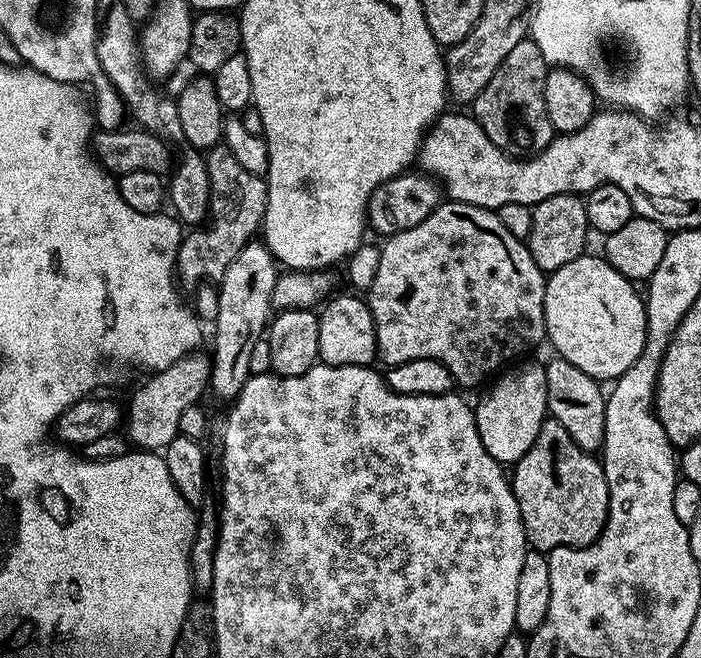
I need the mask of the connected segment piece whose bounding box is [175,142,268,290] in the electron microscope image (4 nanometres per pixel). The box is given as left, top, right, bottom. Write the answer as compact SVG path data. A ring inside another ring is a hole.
M221 142L207 149L208 162L208 219L203 226L183 237L176 252L176 270L181 289L195 289L204 282L218 282L226 274L230 262L247 244L253 243L255 234L263 225L268 201L268 185L264 176L250 174L238 163L238 158Z

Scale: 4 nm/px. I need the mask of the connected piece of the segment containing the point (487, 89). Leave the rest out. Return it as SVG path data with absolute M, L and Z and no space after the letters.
M525 38L506 54L494 78L471 101L471 111L494 146L509 154L538 154L551 142L554 129L544 101L544 79L549 71L542 50L538 50L532 39Z

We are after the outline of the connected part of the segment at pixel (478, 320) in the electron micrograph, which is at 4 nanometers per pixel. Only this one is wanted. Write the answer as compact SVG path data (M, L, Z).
M454 199L441 202L416 226L387 237L380 248L378 274L374 274L374 282L366 290L379 363L391 366L414 362L414 358L434 358L442 362L442 366L450 370L453 381L464 388L482 383L487 376L495 377L504 368L503 364L511 365L515 356L545 339L545 279L527 243L515 237L493 209L470 206Z

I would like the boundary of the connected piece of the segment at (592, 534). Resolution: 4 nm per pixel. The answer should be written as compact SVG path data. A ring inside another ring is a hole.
M548 418L524 457L510 472L512 493L524 523L524 539L545 554L556 548L585 548L600 536L608 517L608 483L603 463L582 450L557 420Z

